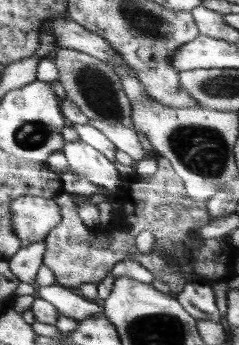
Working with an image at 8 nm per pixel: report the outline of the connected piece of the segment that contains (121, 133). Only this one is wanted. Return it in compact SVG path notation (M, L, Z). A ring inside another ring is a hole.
M89 118L87 125L97 128L101 134L107 136L107 140L115 146L118 150L126 152L128 156L131 156L135 162L145 157L155 157L155 154L144 151L139 138L137 138L137 132L133 127L125 127L117 124L117 122L107 121L95 121Z

